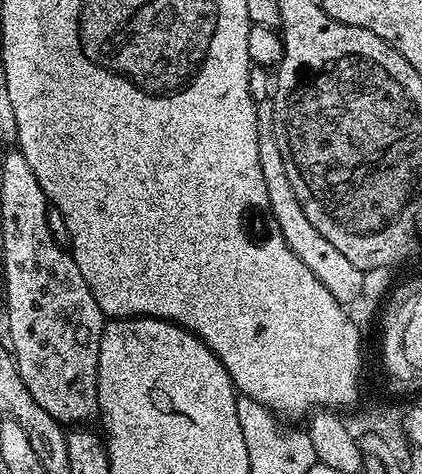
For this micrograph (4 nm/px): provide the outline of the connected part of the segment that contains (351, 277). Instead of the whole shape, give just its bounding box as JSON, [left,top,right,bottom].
[257,100,365,306]

